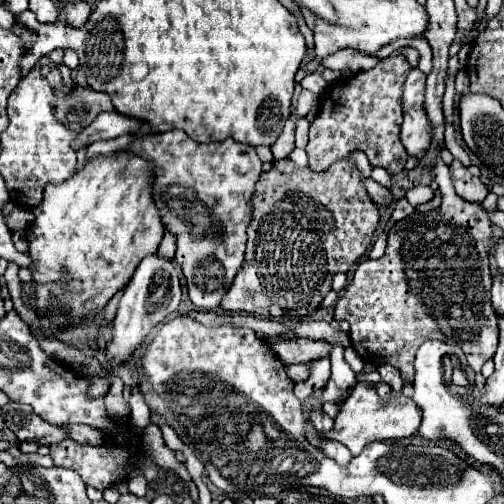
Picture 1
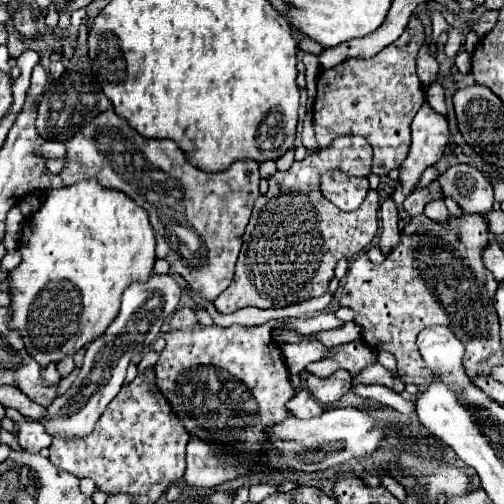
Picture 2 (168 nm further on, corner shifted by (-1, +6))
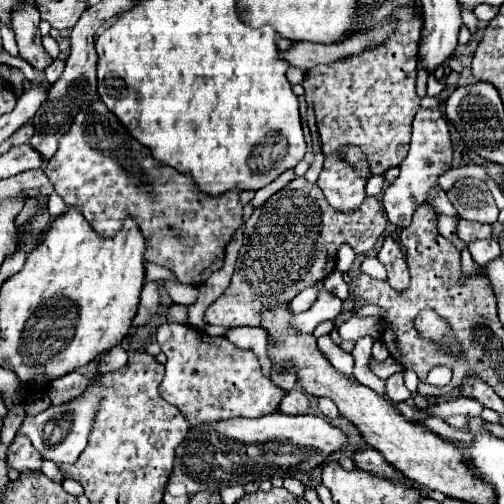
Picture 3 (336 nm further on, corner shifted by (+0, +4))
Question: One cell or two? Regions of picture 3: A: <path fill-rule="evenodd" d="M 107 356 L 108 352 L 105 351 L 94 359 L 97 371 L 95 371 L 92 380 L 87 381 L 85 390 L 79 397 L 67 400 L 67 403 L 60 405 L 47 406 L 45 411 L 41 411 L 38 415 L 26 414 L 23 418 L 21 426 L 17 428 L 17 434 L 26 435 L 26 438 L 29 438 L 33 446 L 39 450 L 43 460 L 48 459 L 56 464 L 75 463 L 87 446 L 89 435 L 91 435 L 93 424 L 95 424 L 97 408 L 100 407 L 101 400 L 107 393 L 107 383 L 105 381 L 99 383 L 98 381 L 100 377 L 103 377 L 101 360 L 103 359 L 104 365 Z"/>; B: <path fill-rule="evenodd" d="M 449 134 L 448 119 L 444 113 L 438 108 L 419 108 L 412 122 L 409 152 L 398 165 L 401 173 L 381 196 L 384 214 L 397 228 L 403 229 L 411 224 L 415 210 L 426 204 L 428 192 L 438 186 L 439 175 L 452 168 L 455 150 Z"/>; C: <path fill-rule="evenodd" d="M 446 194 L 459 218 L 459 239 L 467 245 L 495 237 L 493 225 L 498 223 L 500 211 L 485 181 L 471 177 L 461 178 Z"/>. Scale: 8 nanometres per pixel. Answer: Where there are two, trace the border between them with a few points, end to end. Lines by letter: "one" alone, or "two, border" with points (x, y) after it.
A: one
B: one
C: two, border (459, 218), (476, 220), (493, 224)

